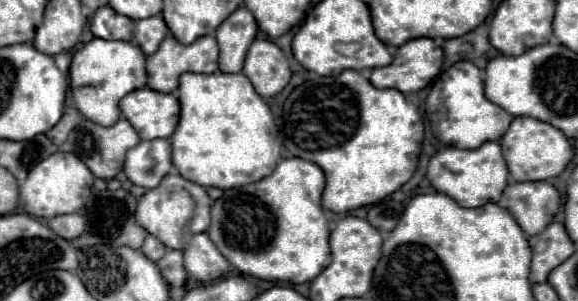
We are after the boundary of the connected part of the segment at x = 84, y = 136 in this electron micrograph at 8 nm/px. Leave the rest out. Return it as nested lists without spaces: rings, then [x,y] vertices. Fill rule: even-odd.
[[[126,118],[118,120],[118,122],[116,122],[114,126],[110,126],[110,128],[98,126],[98,124],[94,124],[94,122],[90,122],[90,120],[82,120],[82,122],[70,132],[70,136],[68,136],[68,144],[70,144],[72,152],[74,152],[80,160],[84,160],[84,164],[92,170],[92,174],[94,174],[96,178],[106,178],[106,180],[114,178],[114,176],[122,170],[126,152],[128,152],[130,148],[134,148],[138,142],[140,142],[140,136],[138,136],[138,132],[132,128],[132,124],[128,124]]]

